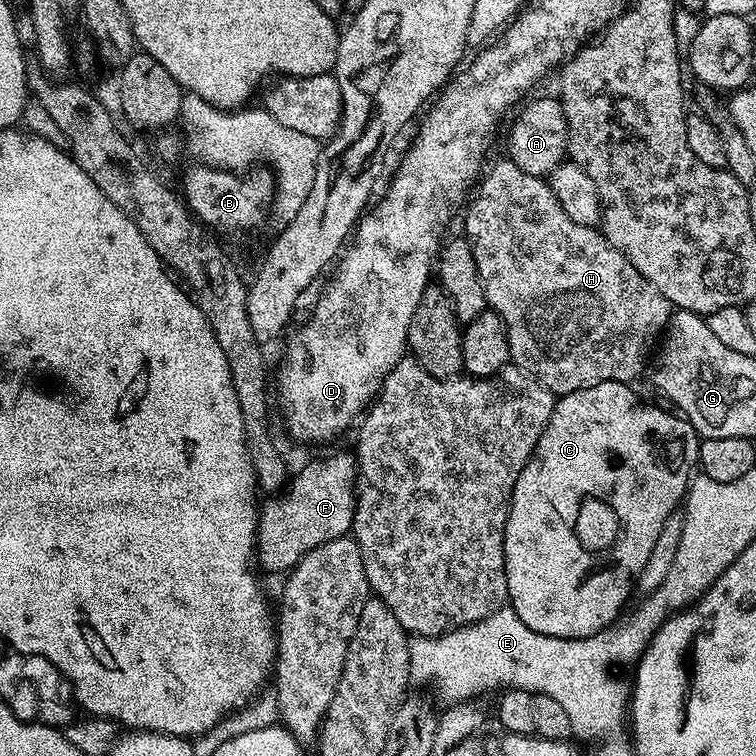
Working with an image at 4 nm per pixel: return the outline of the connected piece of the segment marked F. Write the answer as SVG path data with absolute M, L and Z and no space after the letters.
M351 451L336 452L333 456L324 456L321 460L312 460L300 473L293 475L286 485L283 494L273 495L268 501L259 505L260 521L256 527L254 556L259 567L268 572L287 574L295 568L307 552L320 544L330 542L334 538L349 535L354 522L356 509L356 457Z

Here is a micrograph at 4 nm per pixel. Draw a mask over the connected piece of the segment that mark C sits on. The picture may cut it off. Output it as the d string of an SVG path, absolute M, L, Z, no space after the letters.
M598 382L594 386L586 386L582 390L574 390L570 394L559 397L552 405L552 413L546 422L546 426L542 430L542 434L538 438L536 449L532 451L532 457L526 462L522 474L518 474L518 482L514 486L512 505L508 511L508 521L506 522L506 530L504 531L504 565L506 566L506 582L508 583L508 604L518 614L518 618L522 618L522 622L526 622L526 626L530 626L530 630L534 630L538 634L546 634L554 638L566 638L567 640L581 640L587 636L593 636L599 632L603 632L606 628L613 627L613 625L617 623L618 617L621 615L619 612L623 608L624 603L627 602L628 595L634 592L634 585L639 578L639 572L646 564L646 560L650 555L650 550L653 549L654 542L657 541L658 534L661 533L662 526L666 523L666 518L670 518L672 512L677 511L678 505L685 499L686 489L700 459L701 437L696 435L694 426L689 420L685 420L683 415L677 414L675 411L672 411L673 413L667 412L664 408L655 408L652 404L643 404L643 402L631 392L632 390L633 389L627 384L619 384L618 382Z

